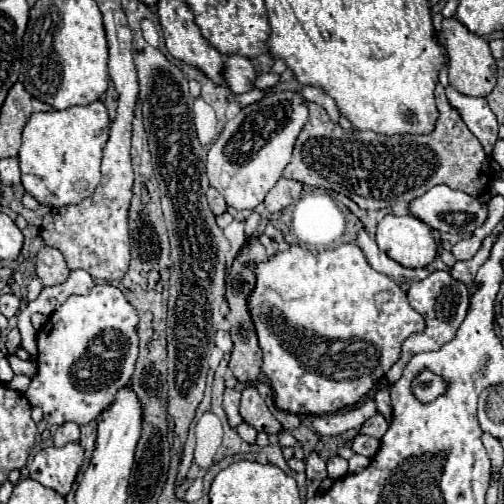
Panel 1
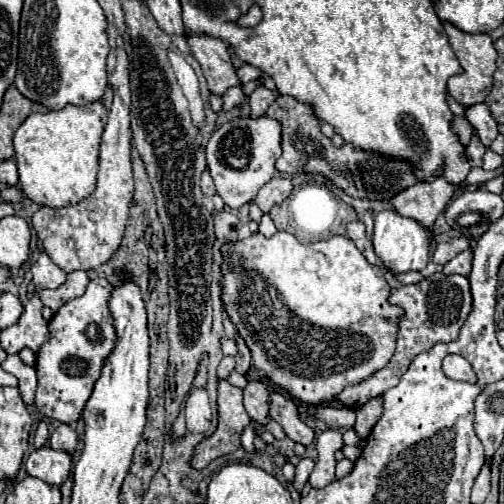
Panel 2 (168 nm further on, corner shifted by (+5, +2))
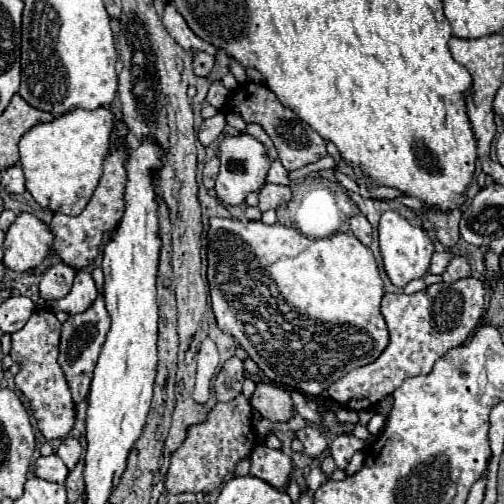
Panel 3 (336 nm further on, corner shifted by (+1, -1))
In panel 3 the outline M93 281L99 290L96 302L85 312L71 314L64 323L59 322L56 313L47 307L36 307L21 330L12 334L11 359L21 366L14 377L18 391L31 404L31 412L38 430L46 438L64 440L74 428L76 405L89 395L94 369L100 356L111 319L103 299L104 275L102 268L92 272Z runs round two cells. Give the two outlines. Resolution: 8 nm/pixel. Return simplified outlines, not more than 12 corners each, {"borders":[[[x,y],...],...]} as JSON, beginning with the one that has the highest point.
{"borders":[[[99,290],[85,312],[62,323],[58,359],[75,405],[89,395],[111,325]],[[36,307],[12,334],[15,386],[47,442],[77,412],[58,359],[62,323]]]}

